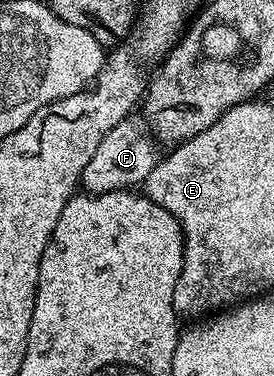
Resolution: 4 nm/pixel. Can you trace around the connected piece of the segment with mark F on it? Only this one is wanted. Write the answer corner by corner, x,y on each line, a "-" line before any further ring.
130,117
119,121
103,141
99,141
99,149
95,149
95,157
87,161
87,169
83,169
80,186
86,192
102,195
105,191
123,191
144,184
147,173
155,169
159,158
158,144
155,142
144,118

